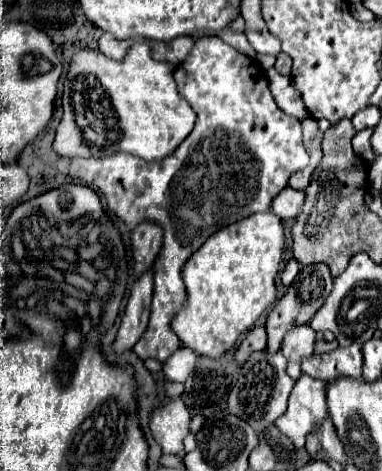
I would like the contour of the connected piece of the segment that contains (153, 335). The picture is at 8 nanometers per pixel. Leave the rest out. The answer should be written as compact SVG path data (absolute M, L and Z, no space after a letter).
M199 37L189 57L173 71L173 75L181 97L187 99L187 103L197 113L193 133L173 155L153 163L127 153L117 153L113 157L101 159L75 157L71 159L67 171L67 175L77 179L79 183L85 181L89 187L95 185L95 189L99 189L107 197L109 209L113 209L117 217L123 219L131 229L135 229L135 225L145 219L153 219L165 231L163 247L155 261L155 289L149 325L143 337L133 347L139 359L157 359L161 363L165 363L181 347L179 337L171 329L171 321L187 301L187 291L181 279L183 263L219 229L237 223L247 215L267 211L271 207L271 201L287 187L289 177L295 171L305 169L305 165L309 163L309 155L301 139L301 123L275 105L265 71L253 59L227 45L223 39Z

